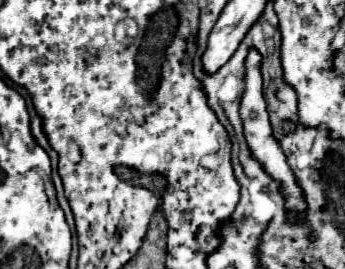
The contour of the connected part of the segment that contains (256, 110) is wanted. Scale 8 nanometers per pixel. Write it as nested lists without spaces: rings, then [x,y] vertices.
[[[251,50],[249,56],[247,56],[247,76],[245,76],[245,94],[241,98],[241,118],[243,118],[243,124],[245,124],[245,138],[247,138],[247,144],[253,152],[253,156],[263,164],[263,168],[273,176],[277,178],[281,184],[283,184],[283,192],[285,192],[285,198],[287,198],[287,208],[289,208],[289,214],[291,216],[297,216],[301,212],[305,212],[305,200],[301,196],[301,190],[297,188],[297,180],[293,180],[293,172],[289,172],[289,164],[285,160],[285,154],[279,146],[279,142],[273,138],[273,132],[271,132],[271,124],[269,124],[269,116],[267,116],[267,110],[265,110],[265,98],[263,98],[263,92],[261,92],[261,86],[263,86],[263,80],[261,80],[261,70],[259,70],[259,64],[261,64],[261,54],[257,50]]]

